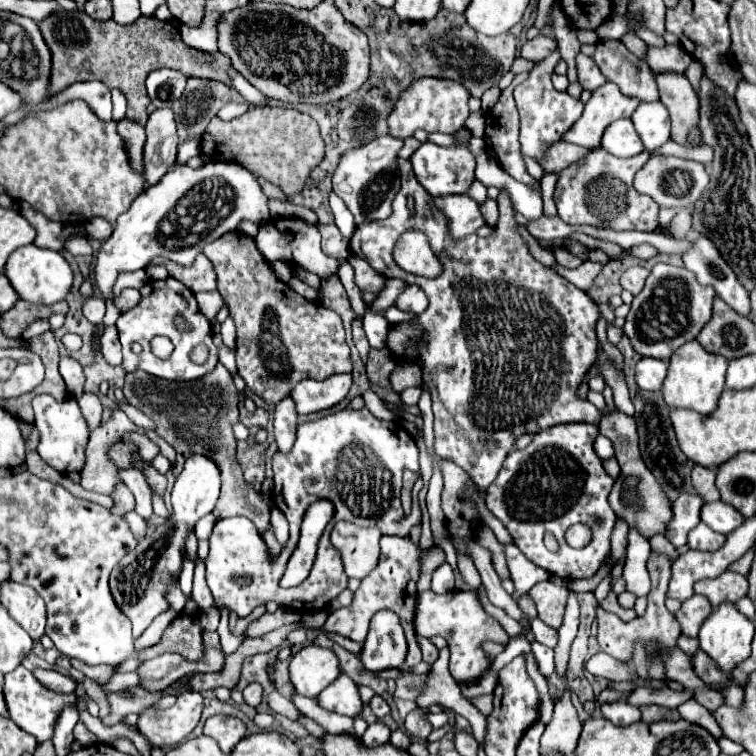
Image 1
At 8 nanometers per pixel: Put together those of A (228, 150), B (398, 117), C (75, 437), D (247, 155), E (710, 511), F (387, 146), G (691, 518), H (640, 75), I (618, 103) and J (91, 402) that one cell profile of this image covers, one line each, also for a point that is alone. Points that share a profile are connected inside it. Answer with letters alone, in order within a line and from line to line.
A D
B
C
E
F
G
H
I
J

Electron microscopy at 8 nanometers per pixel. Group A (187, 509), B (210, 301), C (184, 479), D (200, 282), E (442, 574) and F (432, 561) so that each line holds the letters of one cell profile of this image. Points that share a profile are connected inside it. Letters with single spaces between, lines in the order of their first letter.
A C
B
D
E
F

